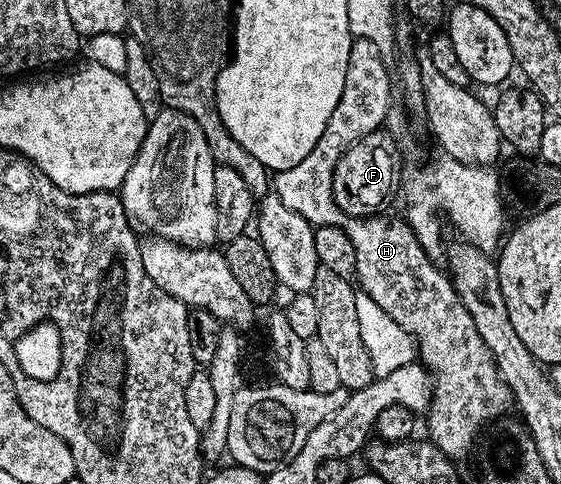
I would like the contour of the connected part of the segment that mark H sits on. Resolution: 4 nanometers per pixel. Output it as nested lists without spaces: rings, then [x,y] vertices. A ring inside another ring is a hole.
[[[356,39],[351,48],[351,54],[347,60],[347,80],[343,80],[343,96],[339,96],[339,104],[335,104],[335,112],[331,112],[331,120],[327,120],[327,128],[323,128],[323,136],[320,137],[319,144],[315,144],[315,148],[311,148],[311,152],[307,152],[307,156],[303,156],[303,160],[299,160],[299,164],[295,164],[295,168],[287,168],[286,170],[276,171],[275,177],[271,182],[272,193],[279,196],[279,200],[283,200],[283,204],[287,204],[287,208],[291,208],[291,212],[299,212],[299,216],[303,216],[303,220],[307,220],[316,228],[318,226],[342,226],[347,232],[347,236],[351,236],[351,244],[355,244],[355,256],[357,257],[357,272],[355,275],[356,281],[361,281],[360,289],[367,295],[371,296],[371,300],[375,300],[375,304],[379,304],[379,308],[383,308],[383,312],[387,312],[387,316],[391,316],[391,320],[395,320],[395,324],[399,324],[399,328],[403,328],[403,332],[407,332],[413,337],[417,344],[417,353],[420,361],[423,363],[426,370],[429,371],[433,379],[433,399],[429,402],[427,417],[429,417],[429,434],[437,447],[439,447],[450,460],[458,460],[457,458],[465,458],[474,453],[475,447],[478,445],[479,439],[483,431],[488,427],[489,423],[496,422],[498,418],[504,418],[510,413],[511,407],[514,405],[513,393],[509,390],[509,386],[501,379],[501,373],[497,371],[495,360],[491,356],[491,352],[487,348],[487,344],[483,342],[483,336],[479,336],[478,329],[475,328],[475,320],[471,320],[471,312],[467,312],[467,308],[463,304],[463,300],[457,295],[457,289],[453,286],[452,277],[444,269],[441,270],[432,262],[430,251],[424,250],[420,240],[417,238],[413,227],[408,221],[397,218],[385,218],[386,216],[374,216],[372,218],[350,218],[347,217],[335,204],[335,196],[333,195],[333,177],[335,176],[335,164],[339,164],[339,160],[343,156],[343,152],[347,152],[347,148],[351,148],[351,144],[355,144],[363,136],[367,136],[373,130],[382,129],[385,118],[385,113],[389,110],[389,96],[391,90],[391,70],[387,67],[386,59],[381,57],[381,54],[375,48],[375,44],[371,40]]]

